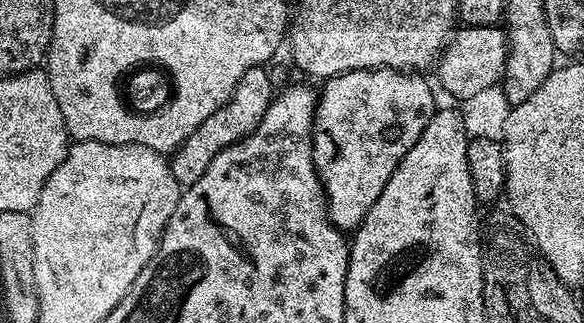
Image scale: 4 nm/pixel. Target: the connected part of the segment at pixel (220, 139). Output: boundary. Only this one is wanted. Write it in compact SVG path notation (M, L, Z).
M266 66L249 69L249 73L245 73L245 77L237 81L233 97L229 97L229 101L225 101L225 105L221 105L221 109L217 109L213 117L208 117L203 124L197 125L197 129L193 129L193 133L189 133L189 137L185 137L183 144L170 156L171 172L180 188L186 189L201 181L201 173L209 169L209 161L213 161L213 157L217 157L221 149L229 149L229 145L241 141L246 135L253 133L257 125L261 125L261 117L265 117L265 109L269 109L277 91L277 87L271 84L271 75L267 70Z

